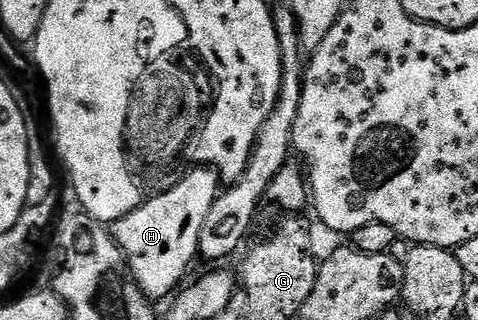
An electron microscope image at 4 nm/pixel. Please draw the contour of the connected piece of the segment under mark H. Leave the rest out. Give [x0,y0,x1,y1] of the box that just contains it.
[111,168,218,299]

